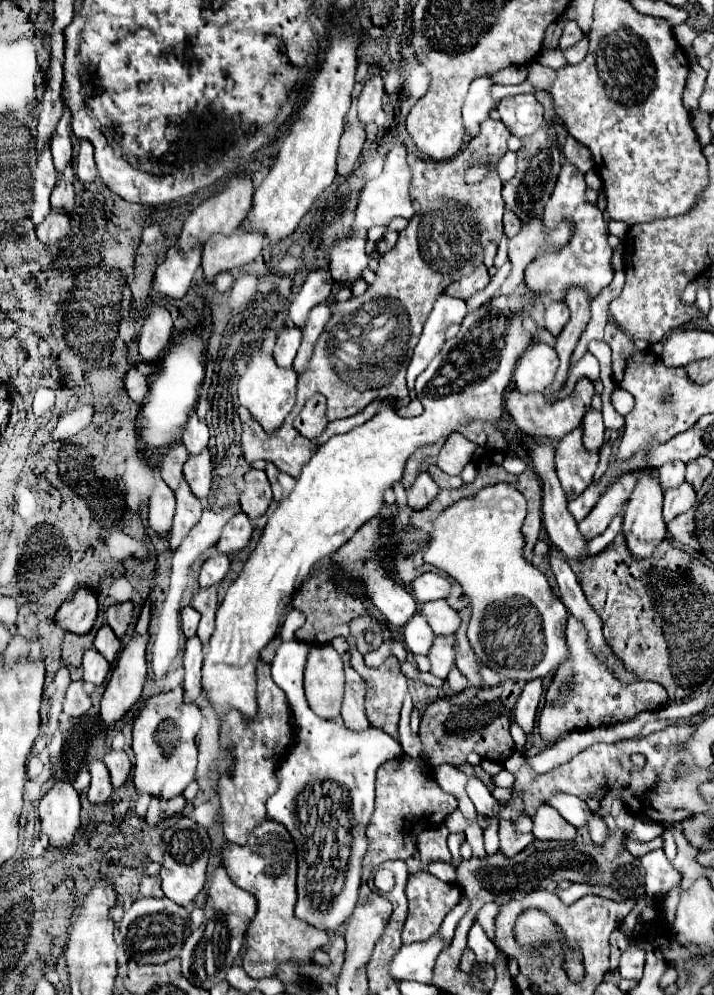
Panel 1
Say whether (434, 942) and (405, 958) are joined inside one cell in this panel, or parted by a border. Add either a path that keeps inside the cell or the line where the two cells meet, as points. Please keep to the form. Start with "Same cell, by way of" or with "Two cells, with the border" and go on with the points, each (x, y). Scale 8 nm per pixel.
Same cell, by way of (420, 957)

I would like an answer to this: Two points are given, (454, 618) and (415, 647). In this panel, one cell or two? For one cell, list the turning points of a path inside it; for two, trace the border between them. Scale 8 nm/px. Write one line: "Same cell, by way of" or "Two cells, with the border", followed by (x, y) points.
Two cells, with the border (417, 612), (420, 612), (426, 618), (426, 621), (428, 622), (428, 625), (430, 625), (430, 627), (432, 628), (432, 631), (434, 631), (435, 636)

